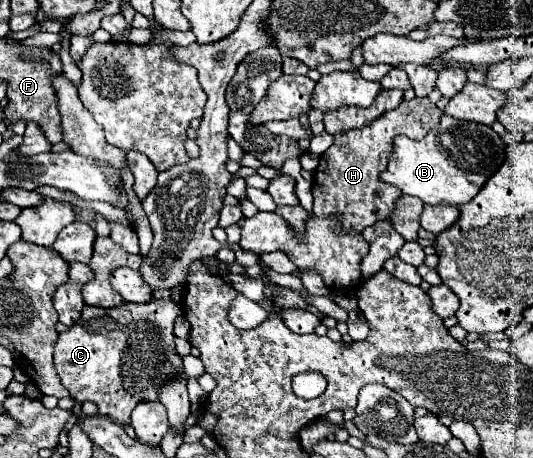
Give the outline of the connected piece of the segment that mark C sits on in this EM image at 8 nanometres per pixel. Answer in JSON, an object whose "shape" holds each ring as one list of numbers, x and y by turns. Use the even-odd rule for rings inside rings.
{"shape":[[152,300,148,304,124,302,116,308,84,306,80,320,58,336,54,346,54,364,64,388,76,402,94,402,100,416,114,422,128,424,130,412,138,402,158,402,160,386,166,386,172,378,184,376,184,364,174,344,174,320,182,314,182,308,172,300]]}

